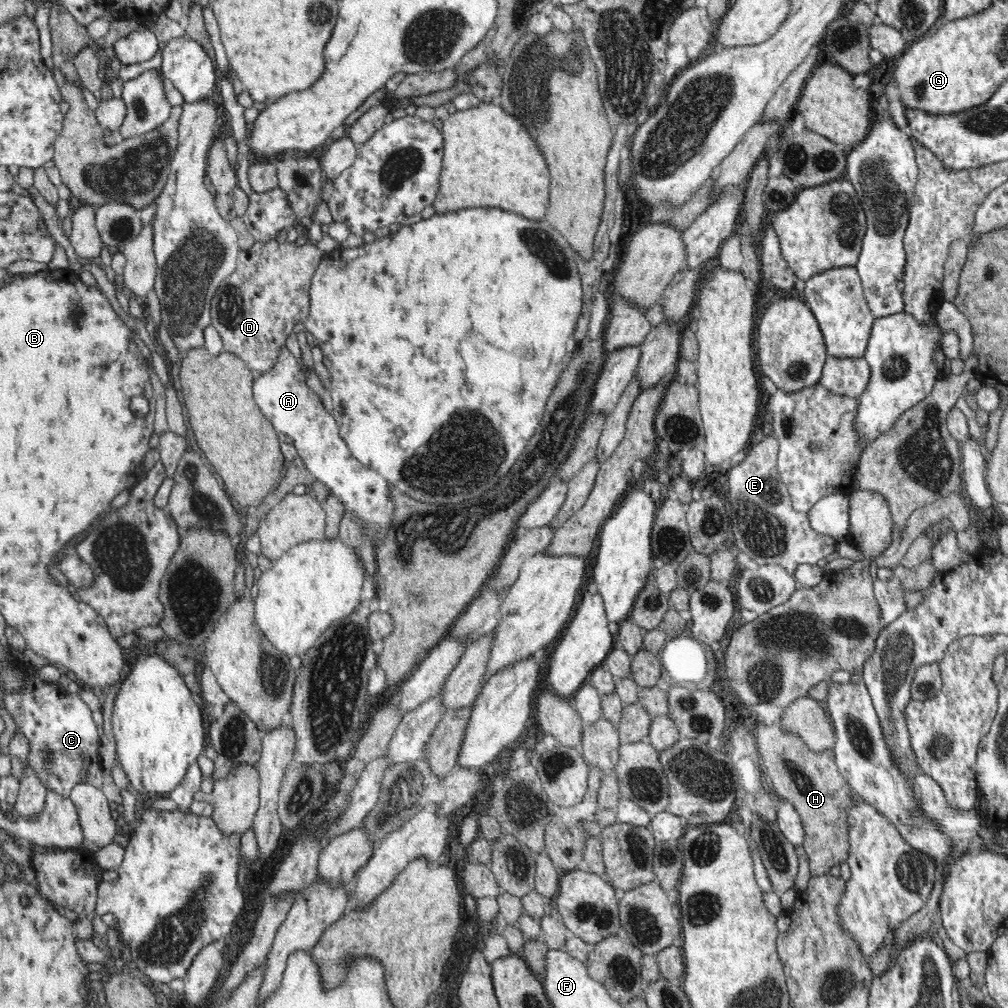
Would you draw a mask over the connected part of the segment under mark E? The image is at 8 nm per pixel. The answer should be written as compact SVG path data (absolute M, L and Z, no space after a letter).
M768 436L750 448L744 464L726 472L729 486L727 508L736 548L751 556L759 565L778 565L794 576L798 564L817 565L818 560L826 560L835 551L837 541L816 532L807 513L794 510L790 493L776 468L778 450L778 440Z

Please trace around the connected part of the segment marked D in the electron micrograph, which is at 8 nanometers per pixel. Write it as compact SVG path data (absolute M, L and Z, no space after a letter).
M276 239L255 241L248 250L238 252L236 268L214 292L210 300L210 324L220 334L225 351L238 356L254 375L274 367L279 350L285 347L296 323L308 318L310 280L323 256L324 252L308 242L298 245L297 242L278 243Z

